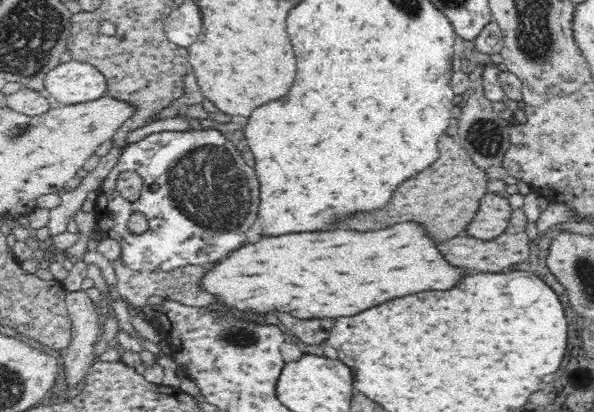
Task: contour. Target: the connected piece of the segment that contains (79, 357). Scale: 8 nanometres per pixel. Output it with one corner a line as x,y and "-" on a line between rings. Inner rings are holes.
84,290
67,292
64,298
72,323
70,344
63,353
64,380
67,388
76,388
95,363
94,346
102,323
97,308

